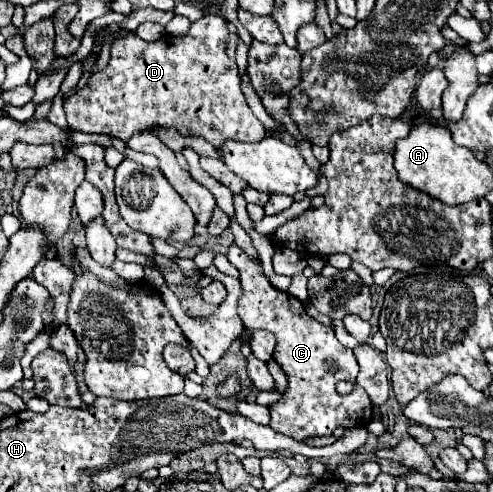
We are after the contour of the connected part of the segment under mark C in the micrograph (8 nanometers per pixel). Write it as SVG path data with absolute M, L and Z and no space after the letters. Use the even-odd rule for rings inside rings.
M236 244L230 246L228 260L240 272L242 296L238 302L238 316L246 328L268 330L276 336L274 360L282 366L288 378L288 388L278 402L270 406L270 424L272 430L290 436L298 442L304 442L314 436L330 436L334 428L360 428L368 426L372 420L372 402L362 386L356 384L358 362L354 352L342 346L334 330L324 326L308 316L304 304L290 296L288 292L276 290L262 272L262 266L250 260ZM336 382L352 382L354 390L346 396L340 396Z

